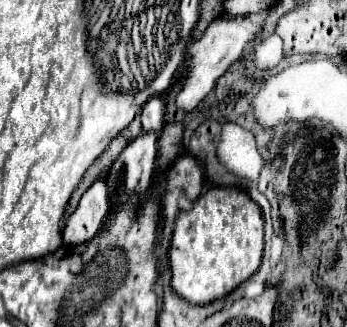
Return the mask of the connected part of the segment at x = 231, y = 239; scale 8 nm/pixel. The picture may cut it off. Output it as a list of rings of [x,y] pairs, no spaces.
[[[213,187],[193,201],[193,207],[181,211],[175,221],[173,239],[169,247],[171,261],[171,287],[173,291],[193,305],[213,303],[229,295],[235,287],[247,281],[261,265],[263,257],[263,215],[259,205],[239,187]]]

